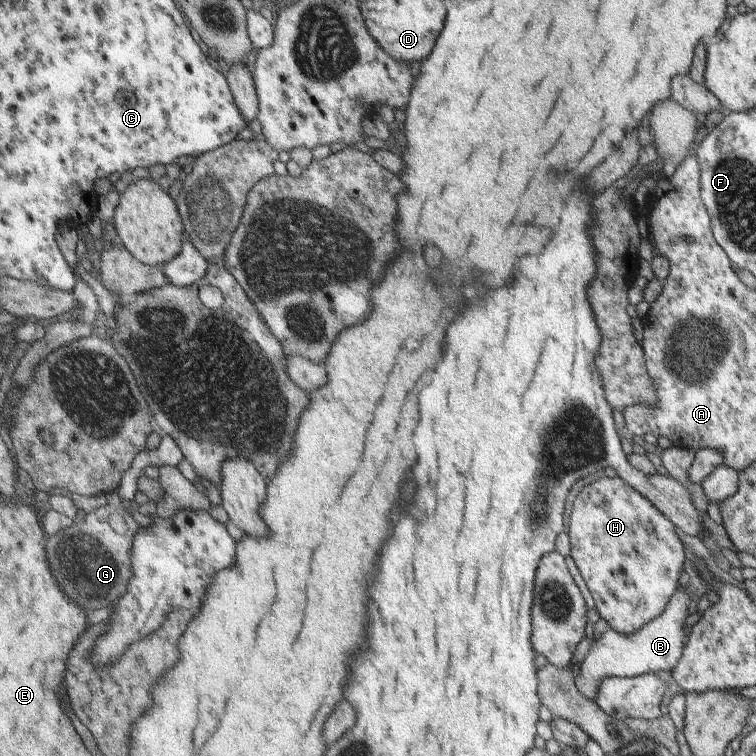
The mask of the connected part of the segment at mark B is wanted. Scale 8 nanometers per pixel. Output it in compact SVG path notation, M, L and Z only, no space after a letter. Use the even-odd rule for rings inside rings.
M680 590L669 599L668 606L661 612L661 616L656 616L639 630L630 635L617 633L609 628L605 630L599 640L595 643L587 641L587 646L580 658L579 675L574 677L575 689L594 702L601 680L609 677L634 677L645 673L658 671L671 671L679 662L684 648L681 644L681 634L683 634L683 620L685 620L685 606L687 606L687 596Z

